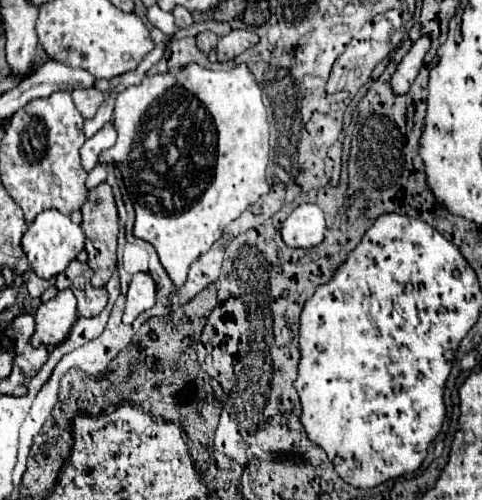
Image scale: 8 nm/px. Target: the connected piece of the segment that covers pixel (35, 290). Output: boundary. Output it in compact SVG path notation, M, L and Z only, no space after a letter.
M31 273L31 275L27 277L27 289L29 289L29 295L31 295L31 297L41 297L41 293L43 293L47 287L51 287L51 285L55 285L55 279L45 281L45 279L37 277L35 273Z

